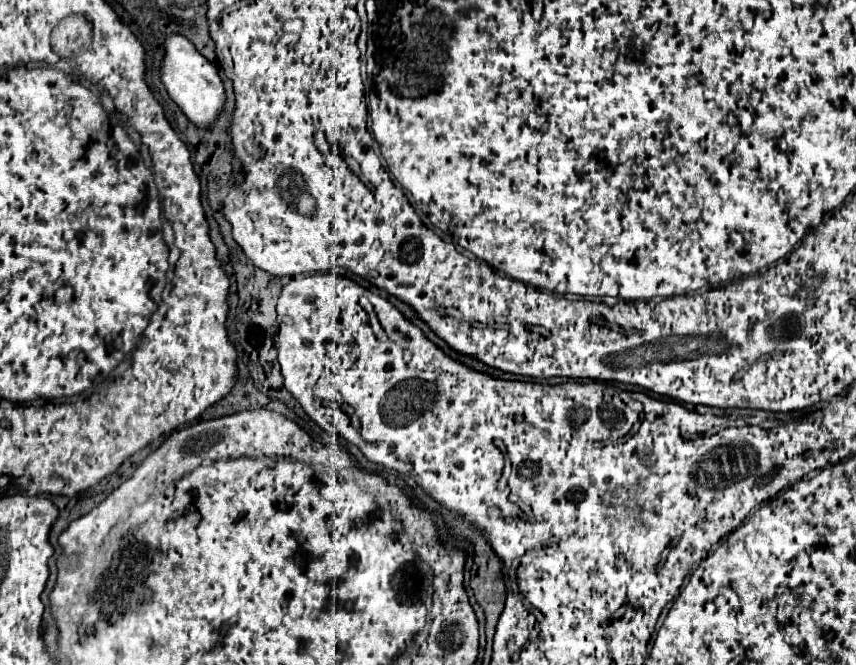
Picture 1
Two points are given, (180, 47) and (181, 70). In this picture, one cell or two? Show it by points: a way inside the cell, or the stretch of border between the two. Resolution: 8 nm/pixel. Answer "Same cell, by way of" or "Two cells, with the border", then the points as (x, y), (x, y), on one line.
Same cell, by way of (176, 56)

